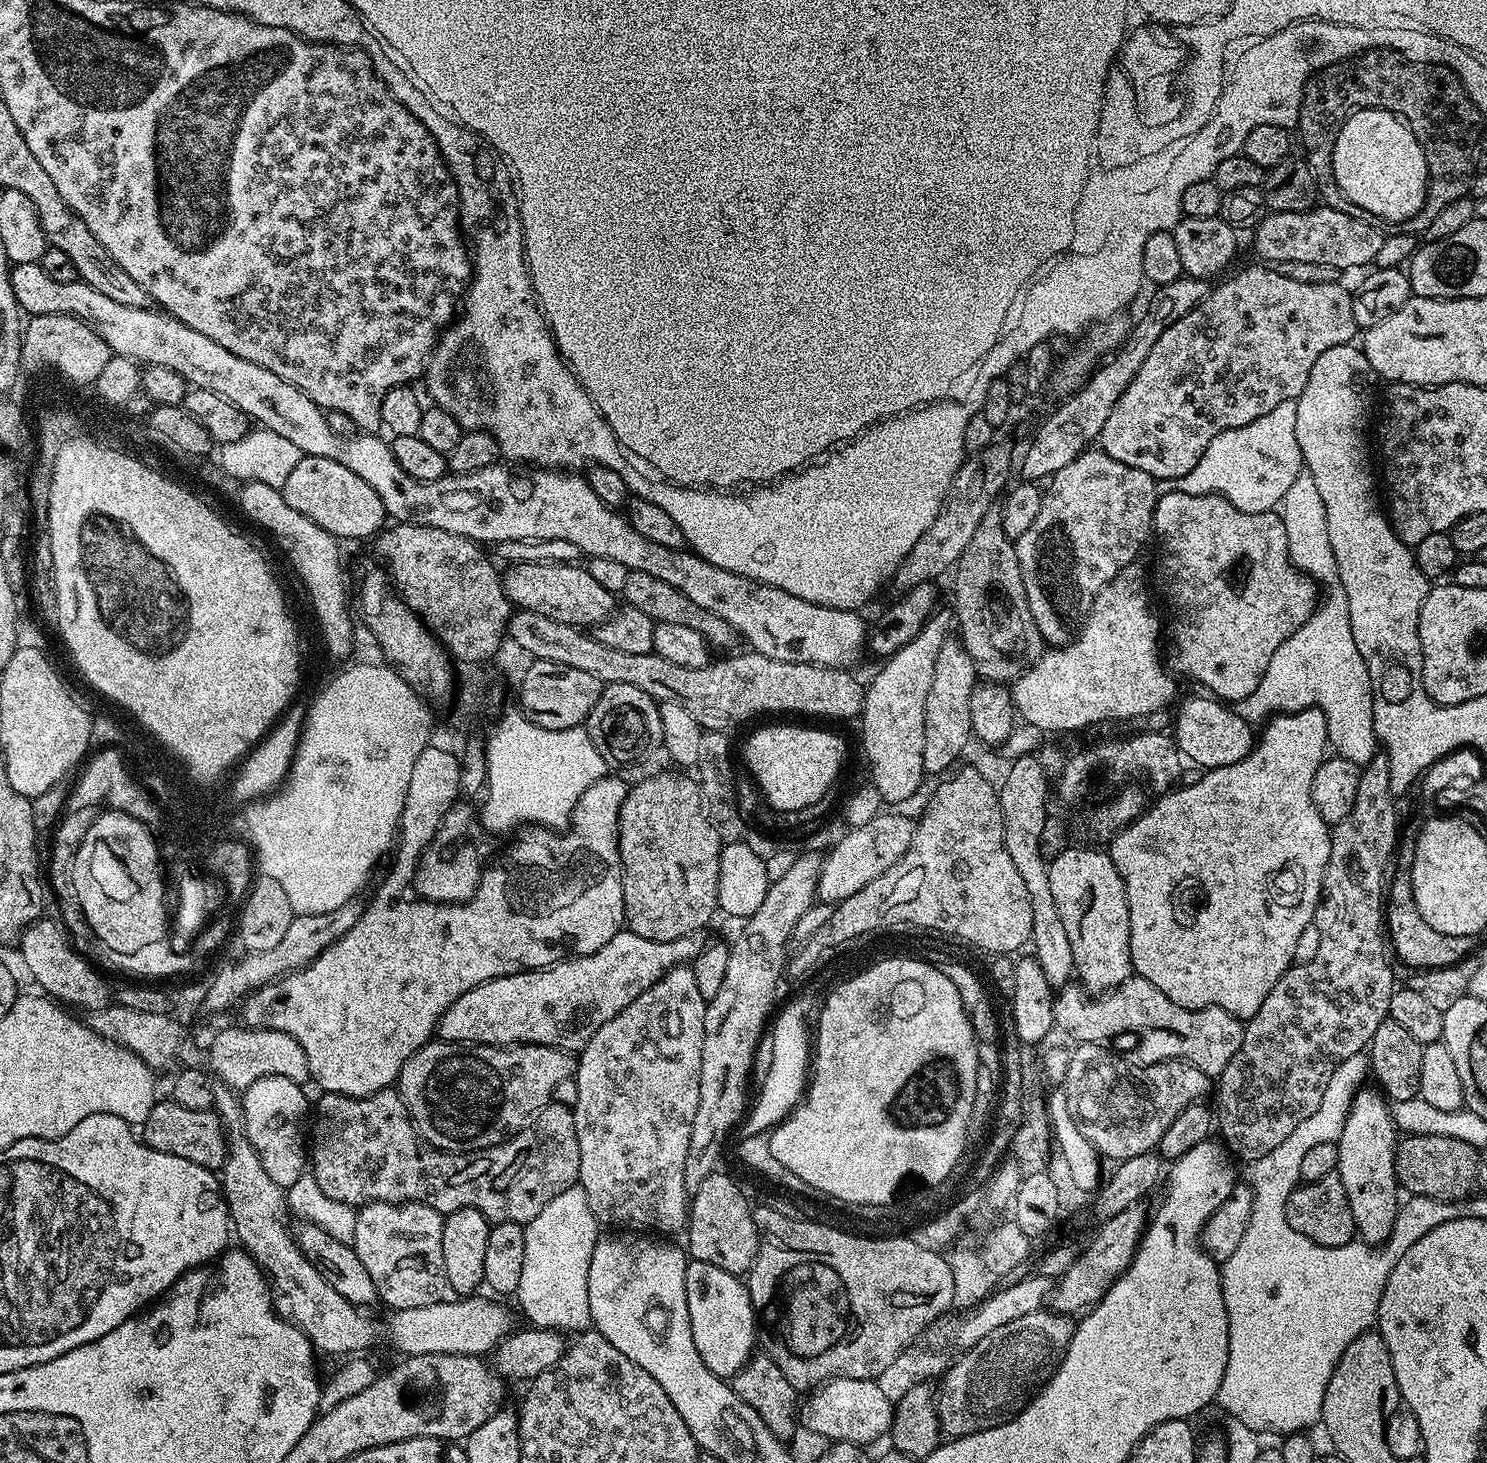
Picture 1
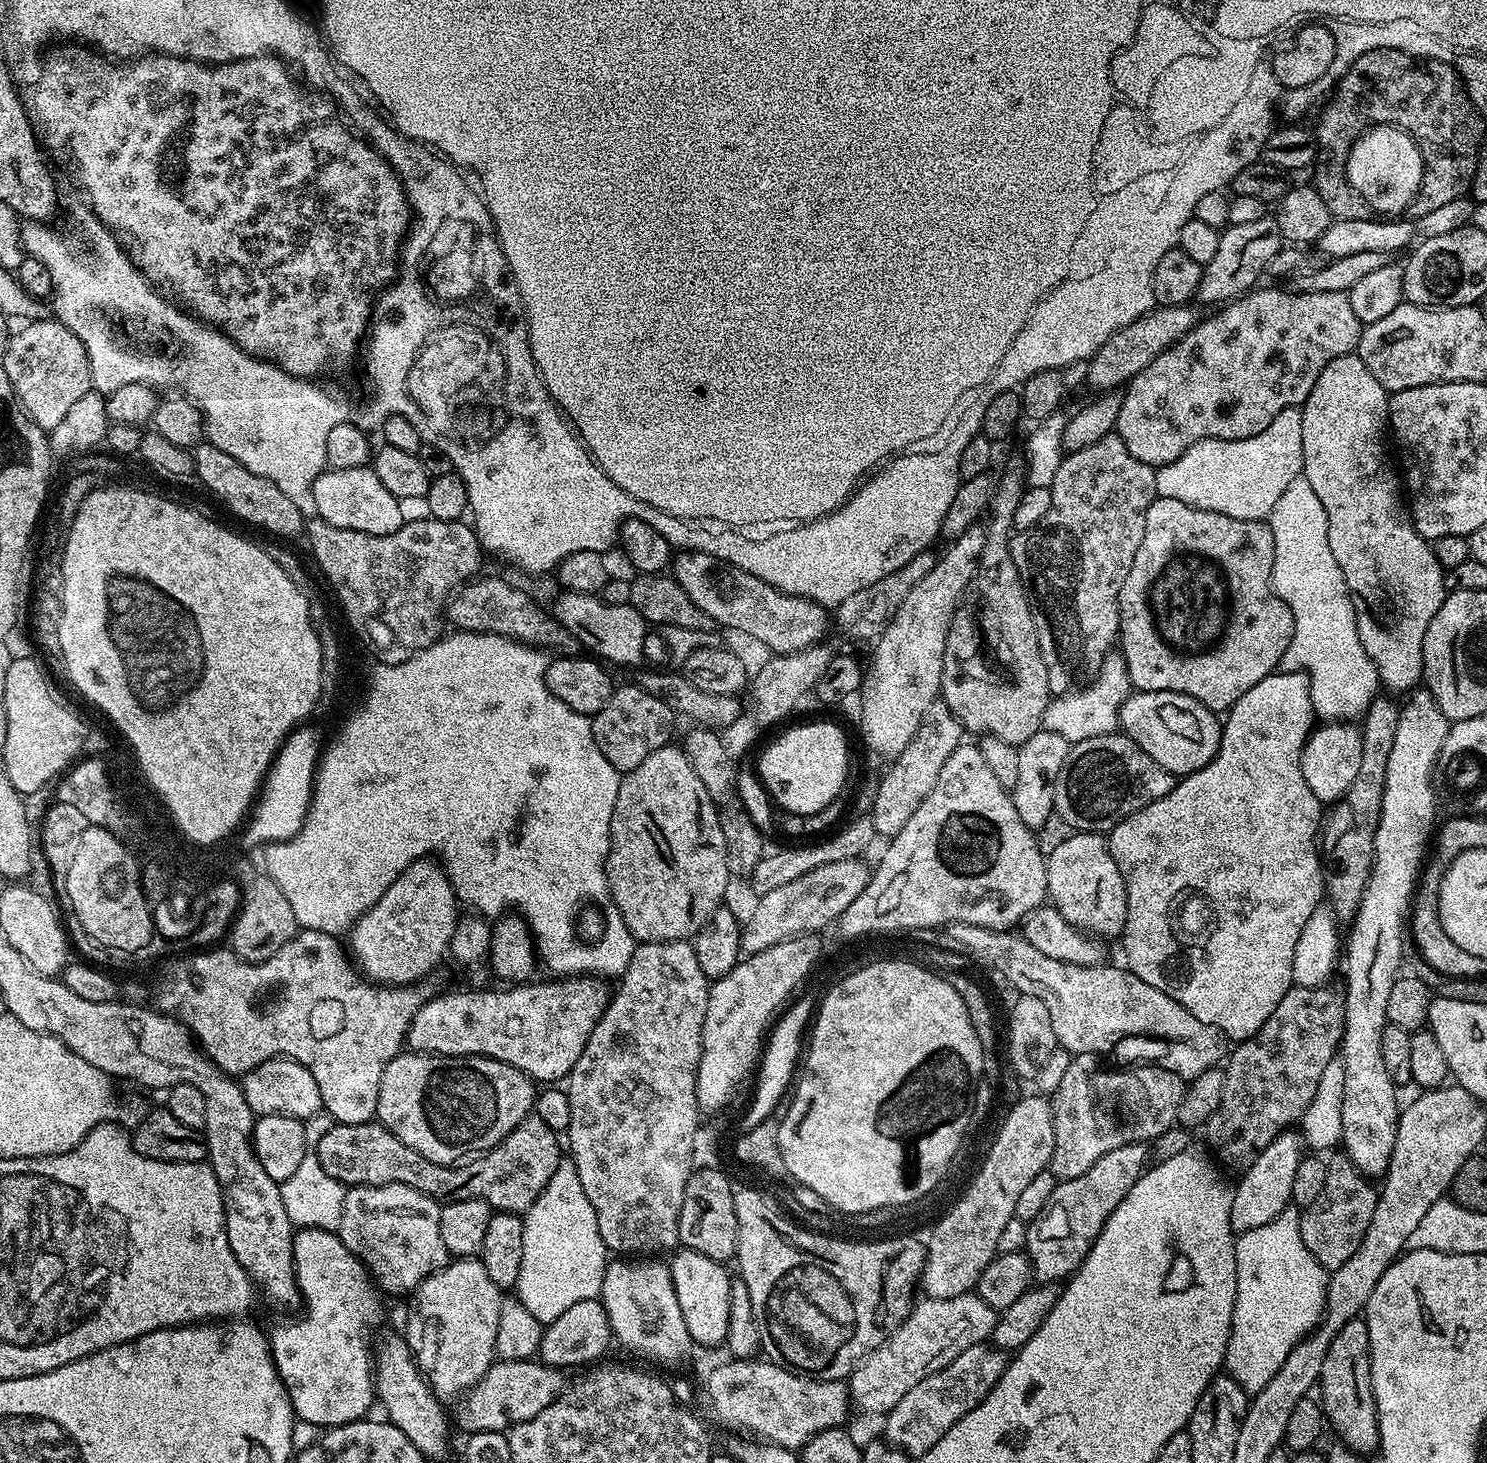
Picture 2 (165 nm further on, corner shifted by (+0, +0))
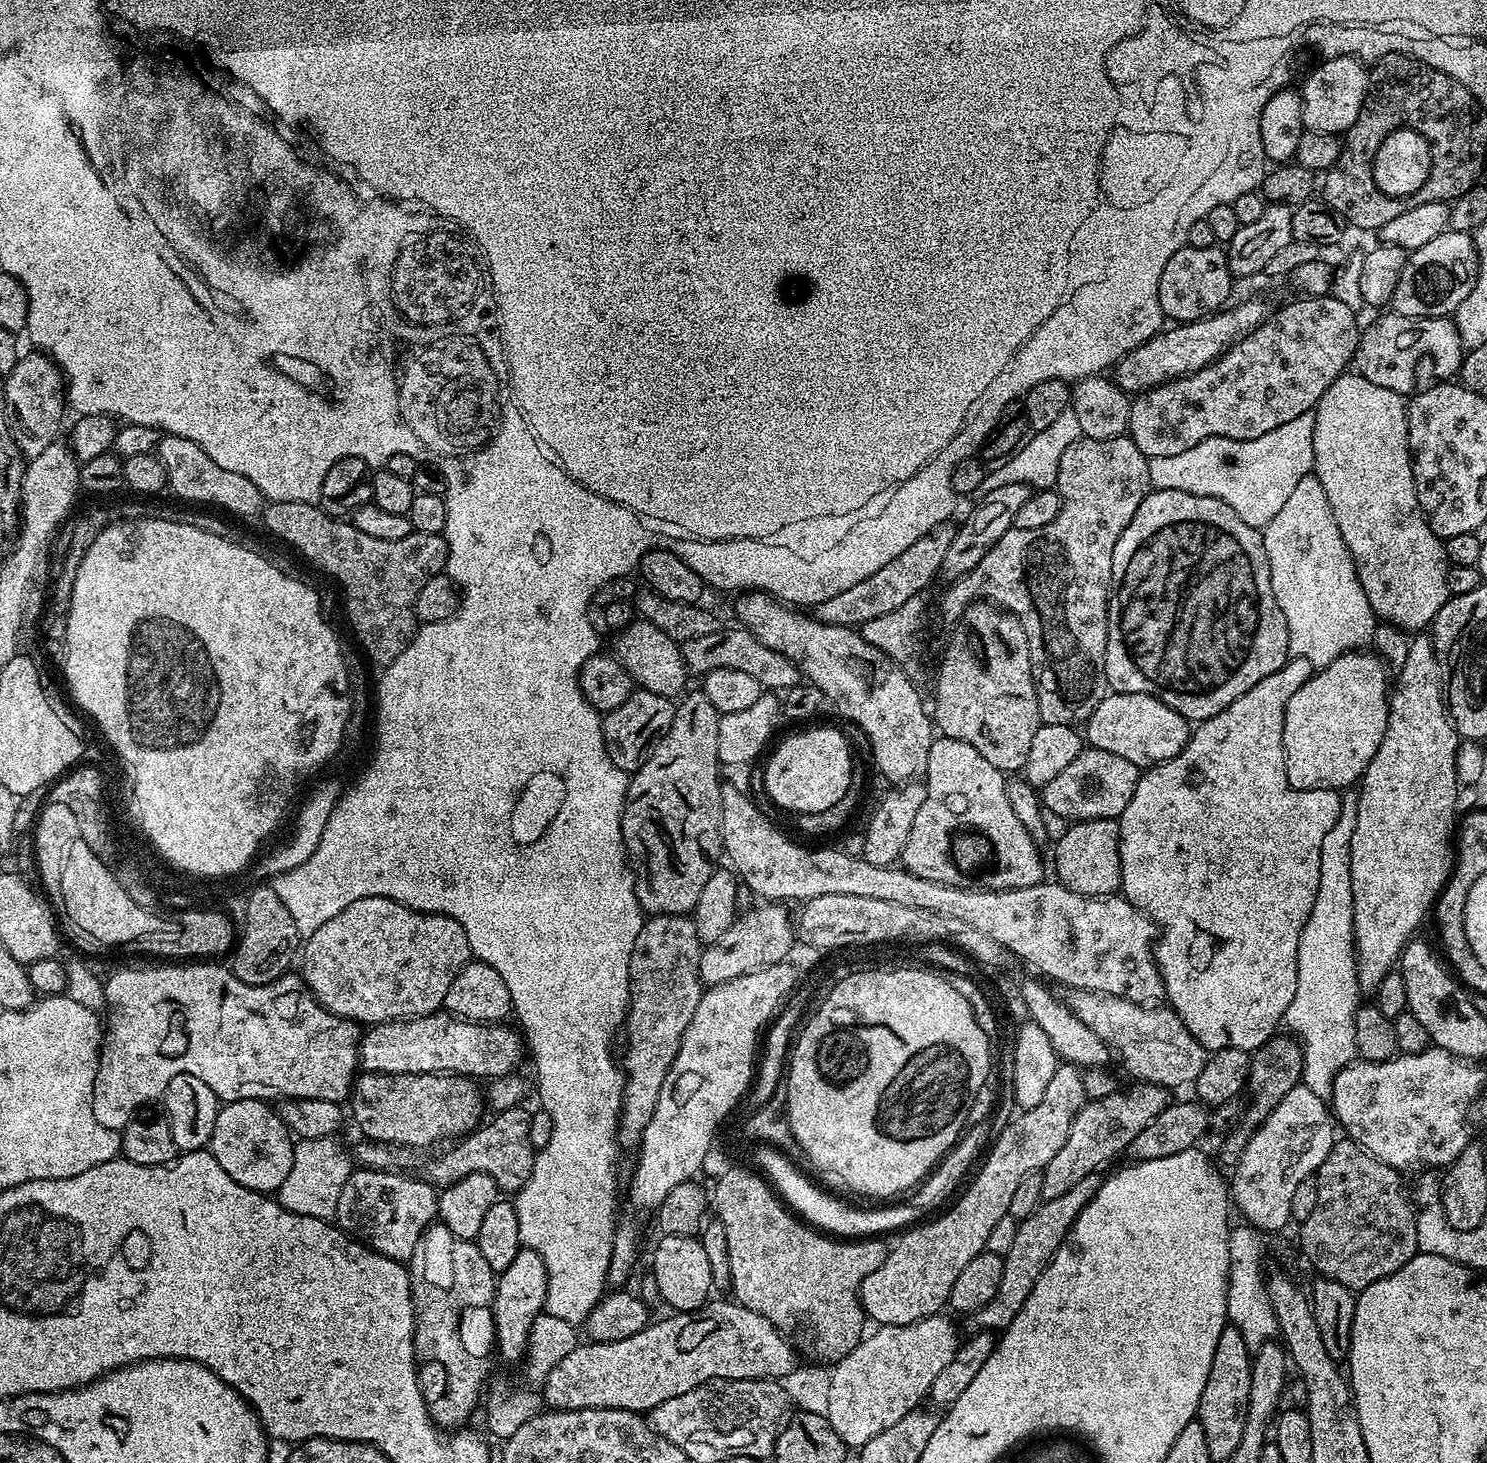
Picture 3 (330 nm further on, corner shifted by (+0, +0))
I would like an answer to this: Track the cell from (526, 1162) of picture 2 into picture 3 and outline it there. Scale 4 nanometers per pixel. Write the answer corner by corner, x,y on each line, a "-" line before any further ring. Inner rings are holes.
517,1106
507,1108
505,1112
495,1113
491,1118
492,1121
481,1123
472,1129
467,1136
463,1137
459,1142
453,1143
449,1152
442,1156
436,1156
422,1172
423,1179
427,1180
433,1188
439,1190
449,1188
454,1182
458,1182
458,1178
466,1178
466,1174
490,1174
490,1178
494,1178
494,1182
500,1187
501,1193
515,1194
519,1192
522,1186
526,1186
526,1182
532,1173
532,1167
536,1161
536,1152
530,1142
530,1120
529,1113
523,1112
523,1107

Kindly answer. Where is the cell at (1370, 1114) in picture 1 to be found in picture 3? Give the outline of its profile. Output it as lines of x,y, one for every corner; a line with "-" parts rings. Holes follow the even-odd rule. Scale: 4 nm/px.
1431,635
1411,637
1406,662
1402,670
1395,673
1394,680
1388,697
1388,721
1382,746
1378,746
1378,754
1374,754
1370,766
1358,781
1360,797
1354,801
1356,821
1350,838
1356,973
1364,994
1375,993
1382,978
1399,965
1406,945
1413,939
1411,936
1424,920
1424,911
1435,905
1448,881
1450,849
1458,828
1456,795
1462,791
1456,776
1456,752
1462,740
1448,718
1444,703
1444,675
1442,666
1438,666

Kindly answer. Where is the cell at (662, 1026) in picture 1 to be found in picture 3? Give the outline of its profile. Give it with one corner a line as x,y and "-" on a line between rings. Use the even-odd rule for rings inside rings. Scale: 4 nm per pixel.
648,916
642,930
634,942
634,950
630,954
630,974
628,981
632,983
628,991
628,1019
624,1021
623,1035
628,1035
628,1045
622,1052
624,1070
624,1101
620,1107
620,1130
618,1144
621,1149
635,1149
646,1130
646,1122
654,1114
654,1102
658,1102
658,1093
662,1090
662,1082
666,1082
666,1074
678,1054
678,1046
682,1042
682,1034
686,1034
686,1026
690,1026
690,1018
694,1018
694,1010
698,1010
698,1002
702,985
700,983
700,953
702,945
698,938
698,930
688,916

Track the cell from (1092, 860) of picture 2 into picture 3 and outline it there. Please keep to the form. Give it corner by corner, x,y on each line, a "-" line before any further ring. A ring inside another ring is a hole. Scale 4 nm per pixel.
1077,820
1069,823
1066,834
1055,841
1055,879
1065,888
1083,896
1111,896
1121,891
1120,887
1120,825
1116,820

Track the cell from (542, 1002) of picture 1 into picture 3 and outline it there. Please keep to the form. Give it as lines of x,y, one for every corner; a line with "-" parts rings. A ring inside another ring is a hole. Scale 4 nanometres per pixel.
447,1011
432,1012
428,1016
416,1016
413,1020
392,1020
389,1024
371,1025
360,1038
360,1068
376,1074
430,1074
438,1072
469,1078
495,1078
515,1073
520,1059
525,1059
526,1045
521,1033
507,1023
476,1024
461,1020

